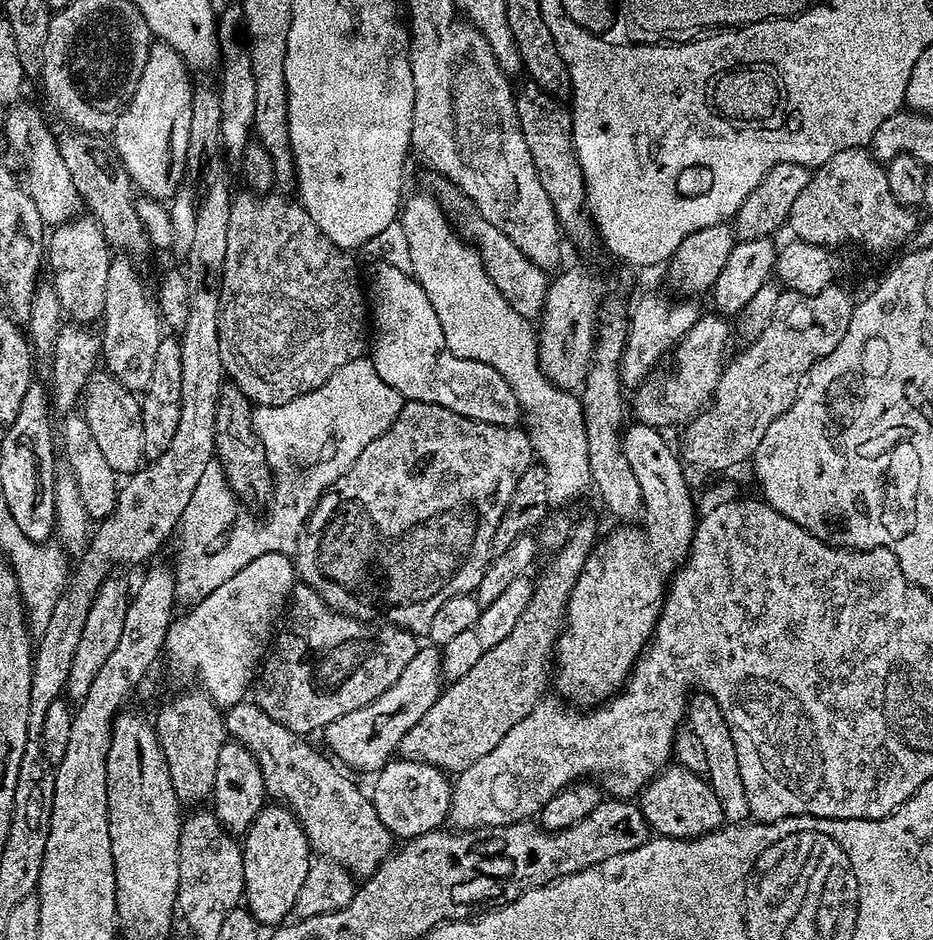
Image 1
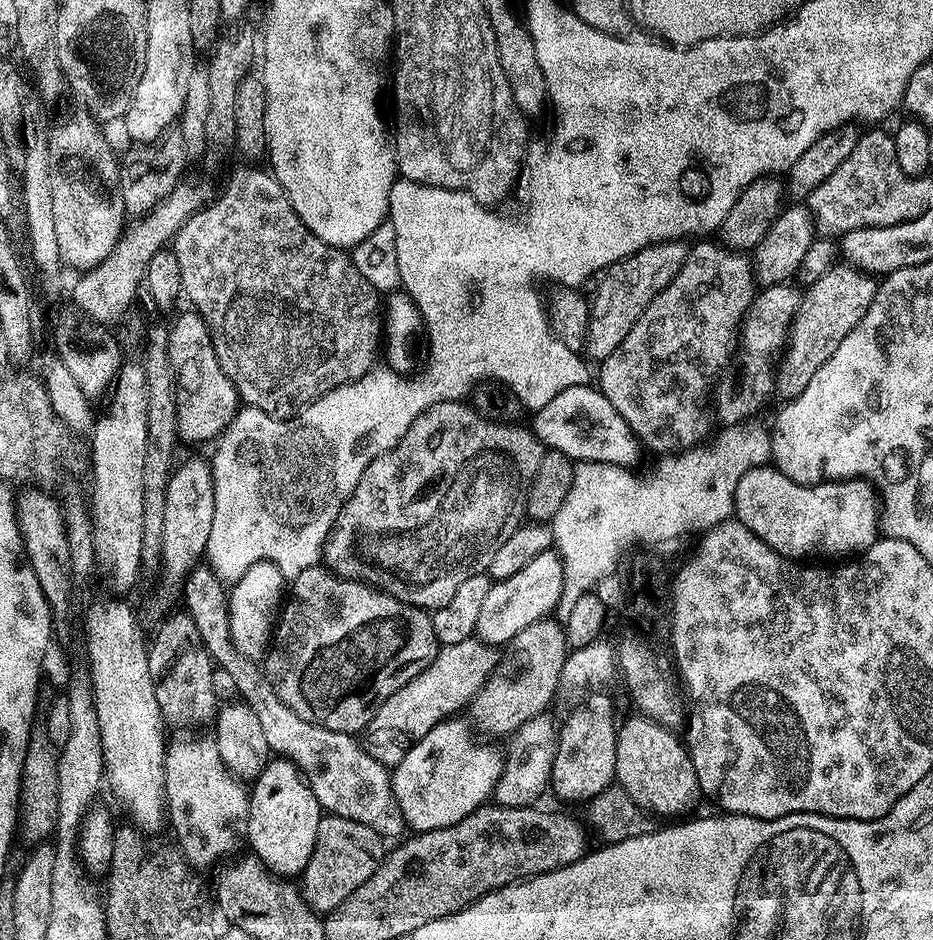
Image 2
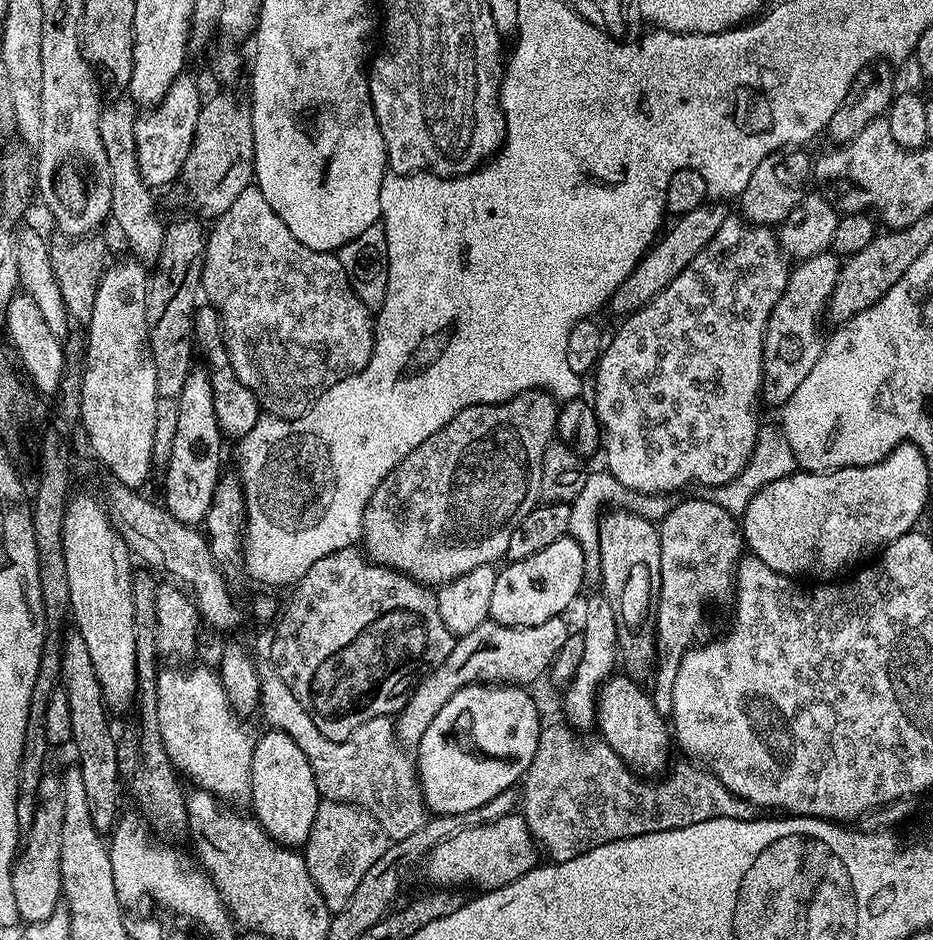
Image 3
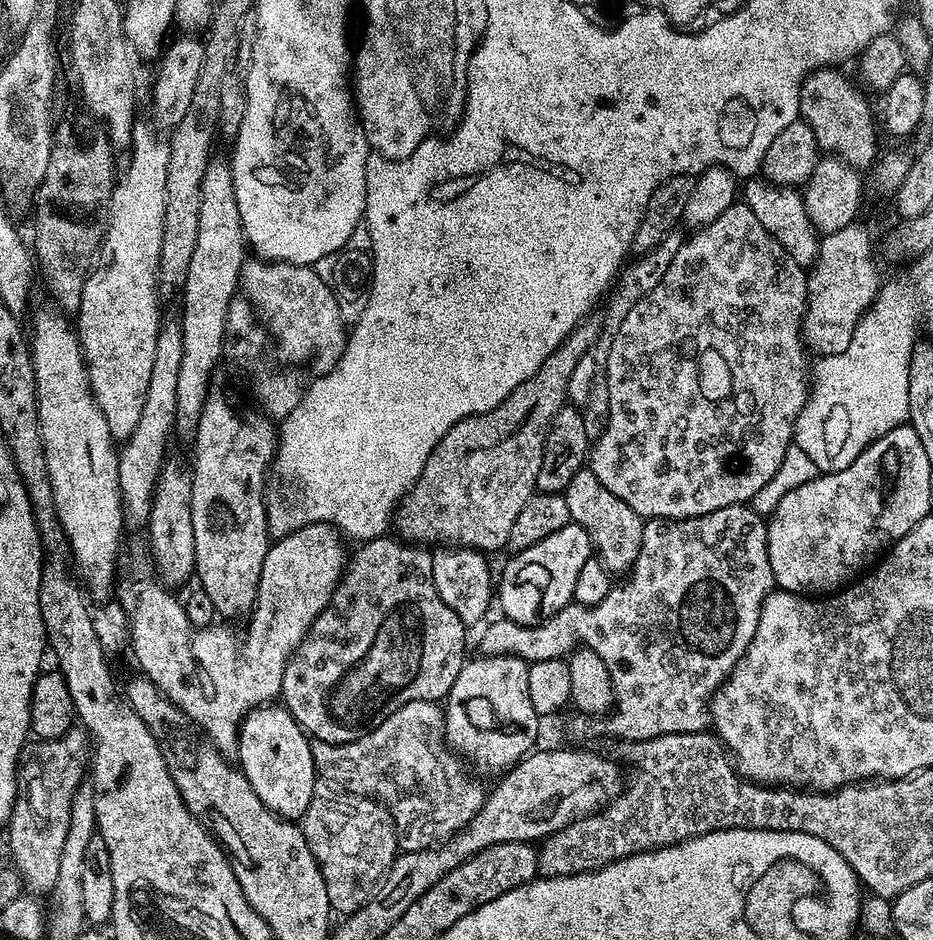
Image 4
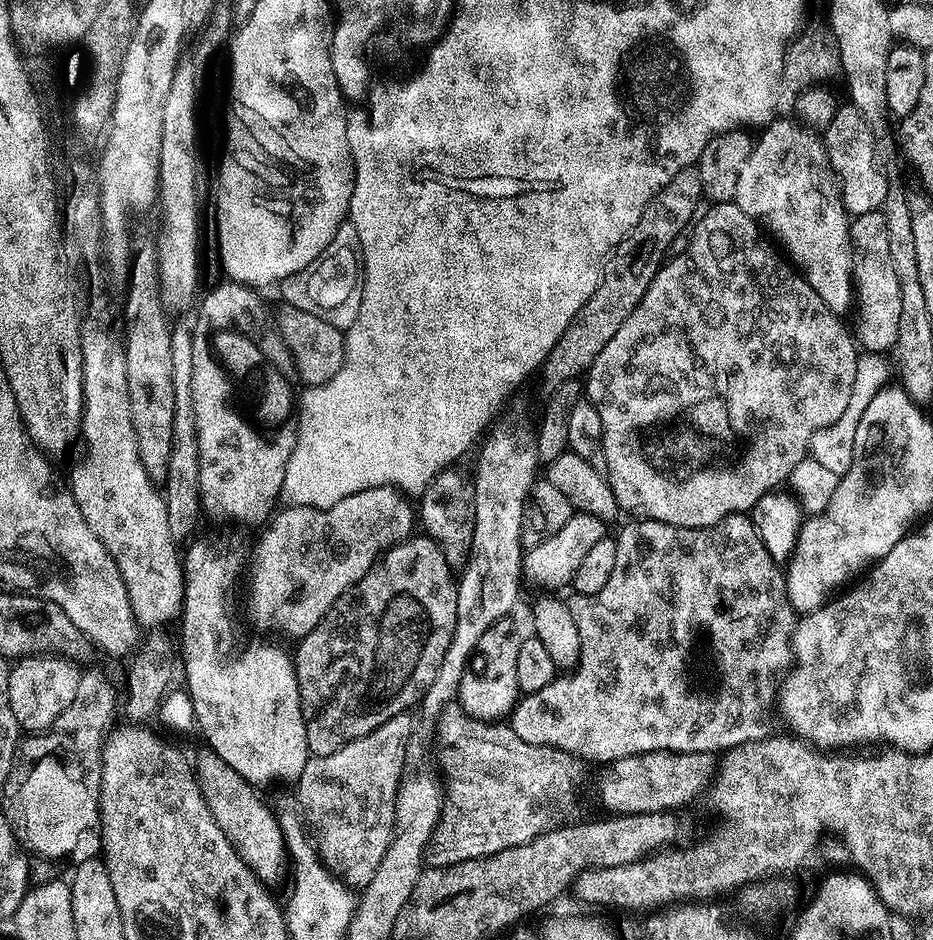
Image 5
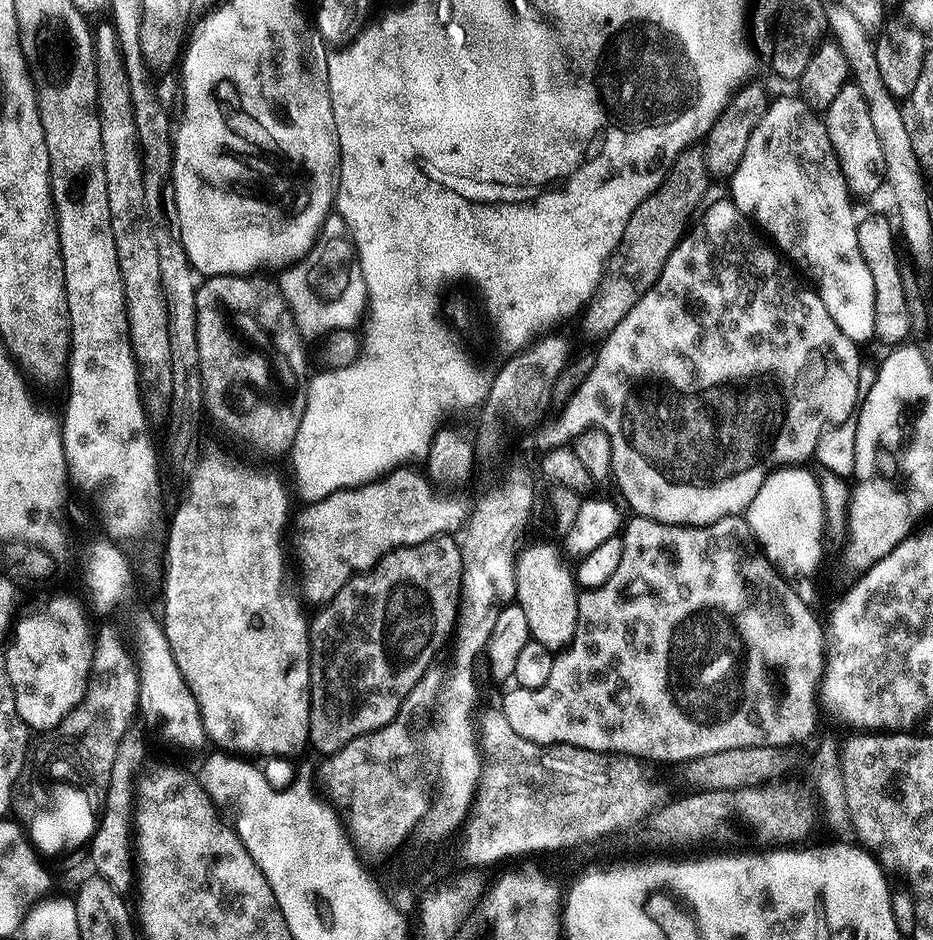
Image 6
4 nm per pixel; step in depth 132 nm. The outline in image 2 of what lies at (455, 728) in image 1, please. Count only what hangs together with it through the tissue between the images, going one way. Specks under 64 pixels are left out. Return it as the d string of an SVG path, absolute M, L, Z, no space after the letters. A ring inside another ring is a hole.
M549 616L544 617L543 619L539 620L538 622L532 622L530 626L526 626L524 630L521 631L521 633L516 634L514 638L511 639L511 642L506 644L504 646L503 652L501 653L501 656L499 657L499 660L497 661L495 669L492 671L491 675L488 676L488 680L485 682L483 687L480 688L478 694L471 700L470 703L470 713L472 712L472 718L478 728L477 733L479 735L486 735L483 737L486 738L492 738L488 736L510 736L513 735L516 731L519 731L520 728L525 727L528 723L531 723L530 721L532 718L536 717L538 714L542 713L550 704L550 702L553 700L556 690L561 687L561 672L565 668L565 660L568 657L569 651L570 651L570 640L567 634L567 631L564 630L560 626L559 622L561 621L559 619L556 619L555 617Z

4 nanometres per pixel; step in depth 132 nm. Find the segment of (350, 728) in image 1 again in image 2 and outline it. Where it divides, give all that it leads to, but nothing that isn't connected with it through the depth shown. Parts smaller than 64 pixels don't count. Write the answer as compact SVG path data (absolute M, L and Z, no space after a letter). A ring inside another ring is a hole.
M479 638L443 645L436 653L434 662L430 662L430 666L422 670L422 674L410 678L410 682L406 682L402 690L386 698L386 702L364 729L362 743L370 758L385 766L395 766L402 762L402 758L406 758L412 747L422 738L426 738L426 734L430 734L434 726L469 707L471 700L495 669L497 661L497 649Z

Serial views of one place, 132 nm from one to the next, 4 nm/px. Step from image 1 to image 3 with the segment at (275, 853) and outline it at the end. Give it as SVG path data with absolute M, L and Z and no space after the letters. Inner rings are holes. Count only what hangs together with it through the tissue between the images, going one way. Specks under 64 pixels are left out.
M268 730L265 733L254 746L251 811L266 834L288 848L299 849L310 838L322 797L314 782L314 770L310 770L306 754L298 750L298 742L284 732Z

